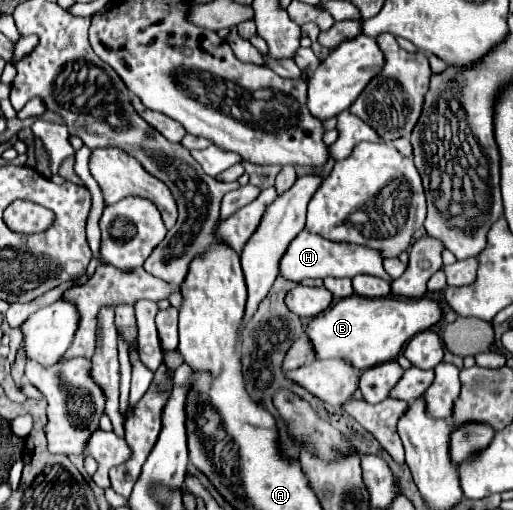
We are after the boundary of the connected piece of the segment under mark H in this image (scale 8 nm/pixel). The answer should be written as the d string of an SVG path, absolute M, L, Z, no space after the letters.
M300 232L284 252L280 260L280 276L288 282L300 284L304 278L354 278L356 274L370 274L391 282L390 276L382 268L382 256L364 246L350 244L332 244L310 232Z

